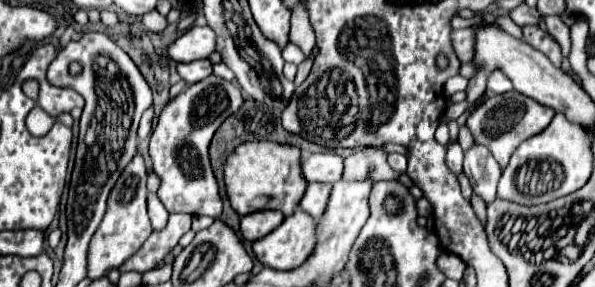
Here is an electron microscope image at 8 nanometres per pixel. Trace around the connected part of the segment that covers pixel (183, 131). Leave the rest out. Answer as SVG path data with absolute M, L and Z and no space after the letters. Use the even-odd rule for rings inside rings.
M209 76L199 84L189 86L177 98L169 100L163 108L157 128L151 134L149 154L153 160L153 170L161 178L161 188L157 192L159 200L167 212L185 212L191 216L211 216L219 218L223 212L223 200L219 196L219 184L209 160L209 144L227 120L243 104L239 86Z

